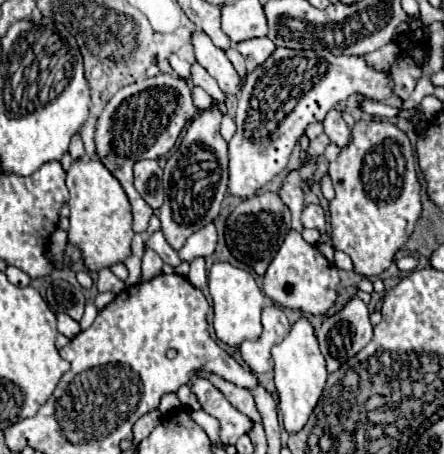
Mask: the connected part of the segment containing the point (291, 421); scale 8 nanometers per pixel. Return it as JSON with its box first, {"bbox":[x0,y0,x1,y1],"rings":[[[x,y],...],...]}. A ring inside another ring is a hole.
{"bbox":[272,319,328,433],"rings":[[[306,319],[296,321],[288,337],[280,345],[272,347],[272,359],[274,359],[274,383],[278,393],[278,411],[282,415],[284,429],[288,433],[298,433],[312,415],[328,377],[324,357],[316,343],[314,327]]]}

